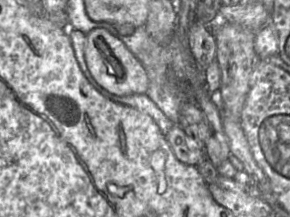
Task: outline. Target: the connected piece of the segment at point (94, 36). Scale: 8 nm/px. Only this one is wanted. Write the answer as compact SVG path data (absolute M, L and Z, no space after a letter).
M94 28L86 34L84 56L92 78L107 92L117 96L146 94L149 78L144 67L125 44L105 28Z

